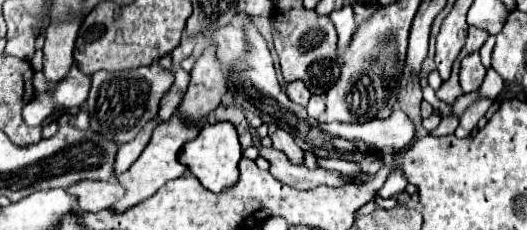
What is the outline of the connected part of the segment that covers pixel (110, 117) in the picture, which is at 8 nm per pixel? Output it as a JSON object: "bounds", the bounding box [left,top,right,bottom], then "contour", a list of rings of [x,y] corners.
{"bounds":[86,63,174,145],"contour":[[[158,63],[150,67],[138,67],[130,71],[98,71],[92,75],[92,89],[86,99],[88,115],[90,115],[90,129],[104,135],[106,139],[116,141],[118,145],[132,141],[146,121],[158,117],[158,103],[164,93],[170,89],[174,77],[170,71],[162,69]]]}

